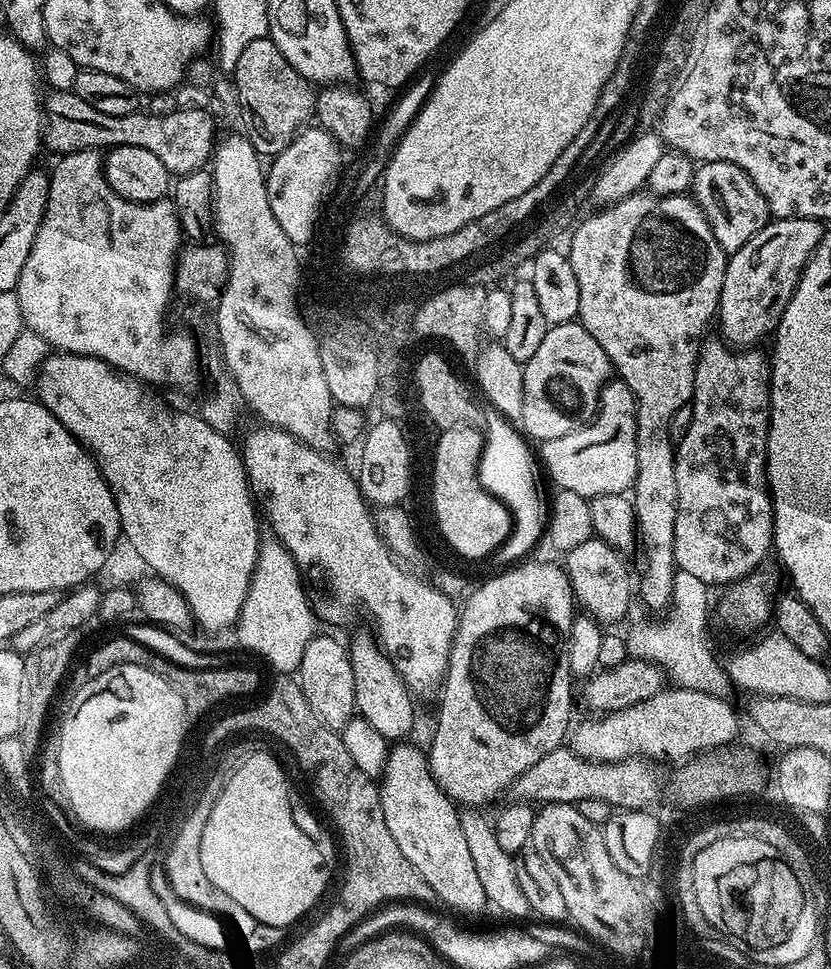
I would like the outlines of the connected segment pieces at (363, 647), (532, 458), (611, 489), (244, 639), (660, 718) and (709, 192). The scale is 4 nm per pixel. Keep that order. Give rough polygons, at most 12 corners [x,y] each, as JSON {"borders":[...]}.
{"borders":[[[360,632],[347,645],[355,711],[400,742],[416,712],[387,652]],[[489,411],[480,481],[514,521],[500,566],[543,537],[549,501],[529,441]],[[609,380],[589,424],[545,440],[557,489],[631,493],[636,399]],[[260,545],[234,633],[276,674],[317,635],[294,558]],[[668,686],[577,723],[570,747],[607,764],[684,762],[733,743],[722,697]],[[705,160],[690,195],[737,252],[770,219],[736,164]]]}

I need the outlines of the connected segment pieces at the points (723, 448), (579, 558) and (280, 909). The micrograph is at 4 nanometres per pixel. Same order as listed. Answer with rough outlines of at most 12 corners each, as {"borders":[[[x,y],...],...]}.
{"borders":[[[700,345],[675,445],[676,567],[709,586],[773,551],[770,360]],[[599,538],[563,557],[577,605],[601,626],[634,604],[627,559]],[[268,752],[222,792],[202,870],[260,926],[319,902],[325,853]]]}

